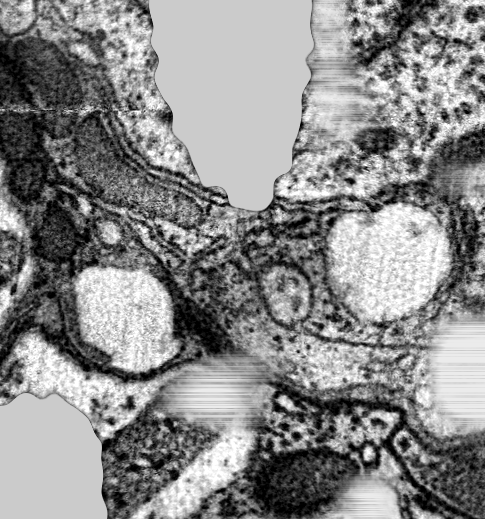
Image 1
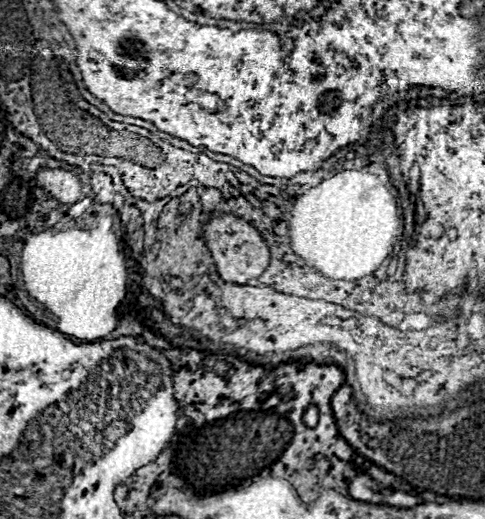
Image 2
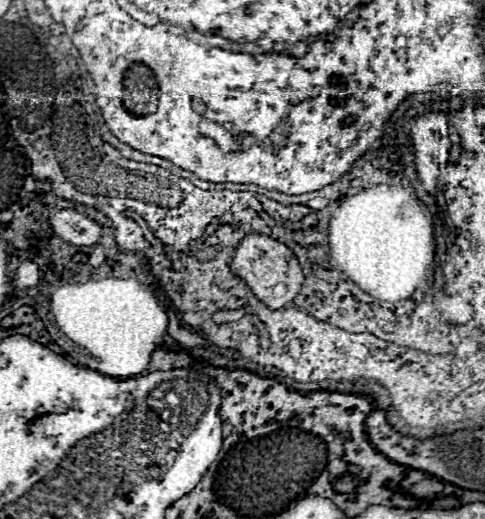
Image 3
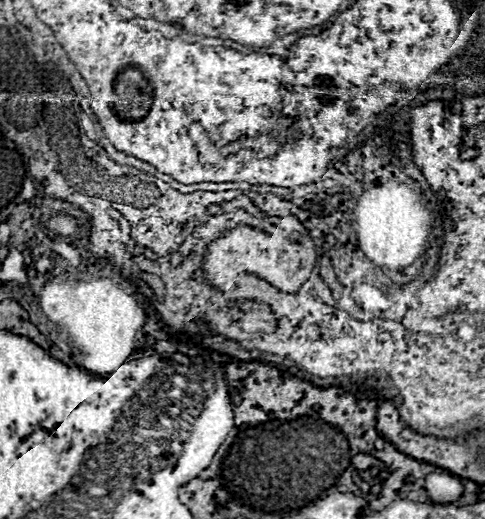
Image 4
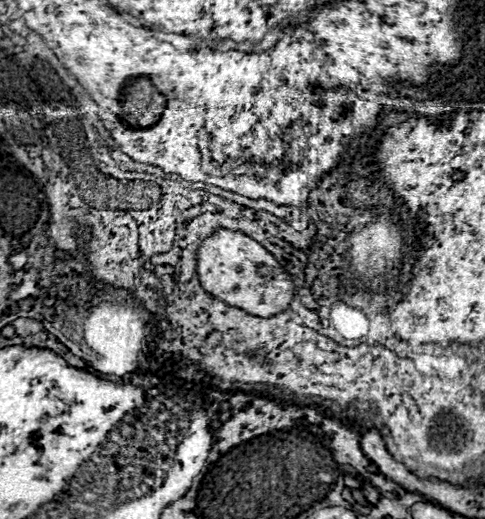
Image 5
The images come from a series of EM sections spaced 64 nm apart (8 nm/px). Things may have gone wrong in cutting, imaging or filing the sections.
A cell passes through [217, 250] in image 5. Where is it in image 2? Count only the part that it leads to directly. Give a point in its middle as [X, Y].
[240, 250]

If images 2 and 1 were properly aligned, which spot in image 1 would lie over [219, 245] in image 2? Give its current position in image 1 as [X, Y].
[260, 288]

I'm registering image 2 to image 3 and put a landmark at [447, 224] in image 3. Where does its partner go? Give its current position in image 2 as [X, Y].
[411, 210]

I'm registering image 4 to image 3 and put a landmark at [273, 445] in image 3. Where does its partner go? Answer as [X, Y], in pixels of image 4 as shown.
[295, 436]

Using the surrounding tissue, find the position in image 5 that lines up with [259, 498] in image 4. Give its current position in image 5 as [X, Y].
[247, 517]

